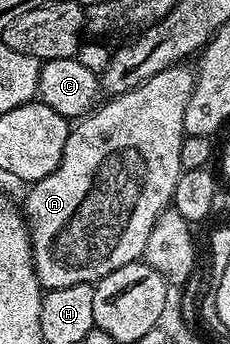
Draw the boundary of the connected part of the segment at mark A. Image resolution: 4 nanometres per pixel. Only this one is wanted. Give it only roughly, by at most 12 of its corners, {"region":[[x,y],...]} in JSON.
{"region":[[195,70],[71,126],[21,202],[44,291],[142,259]]}

